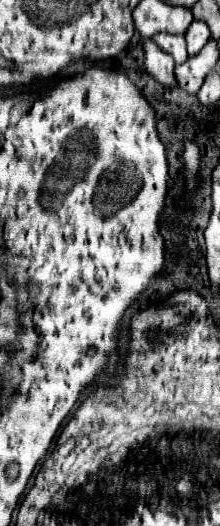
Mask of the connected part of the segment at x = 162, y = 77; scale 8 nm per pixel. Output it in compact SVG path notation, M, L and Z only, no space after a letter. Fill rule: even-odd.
M143 40L143 48L145 48L145 70L163 86L169 86L169 88L179 86L173 72L175 70L173 58L161 48L157 48L153 40Z

